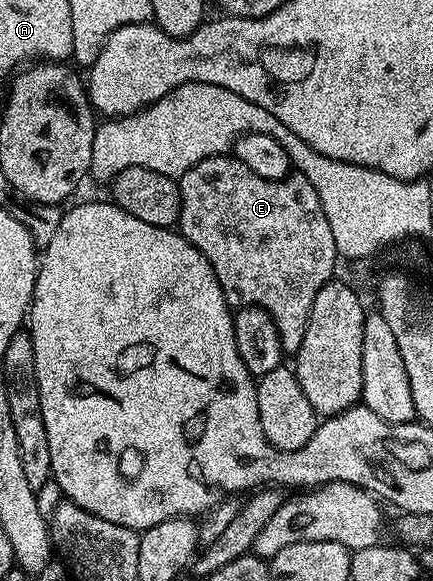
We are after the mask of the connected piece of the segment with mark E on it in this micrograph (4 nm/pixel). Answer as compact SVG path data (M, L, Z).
M223 153L192 165L178 184L182 200L177 230L193 247L200 249L216 273L216 281L224 293L226 303L232 309L259 307L272 317L280 333L283 352L297 353L300 341L304 341L304 329L308 329L308 317L312 313L312 301L324 284L335 278L334 262L340 256L328 217L324 217L324 205L316 197L316 189L300 173L291 173L284 179L268 181L233 154Z

